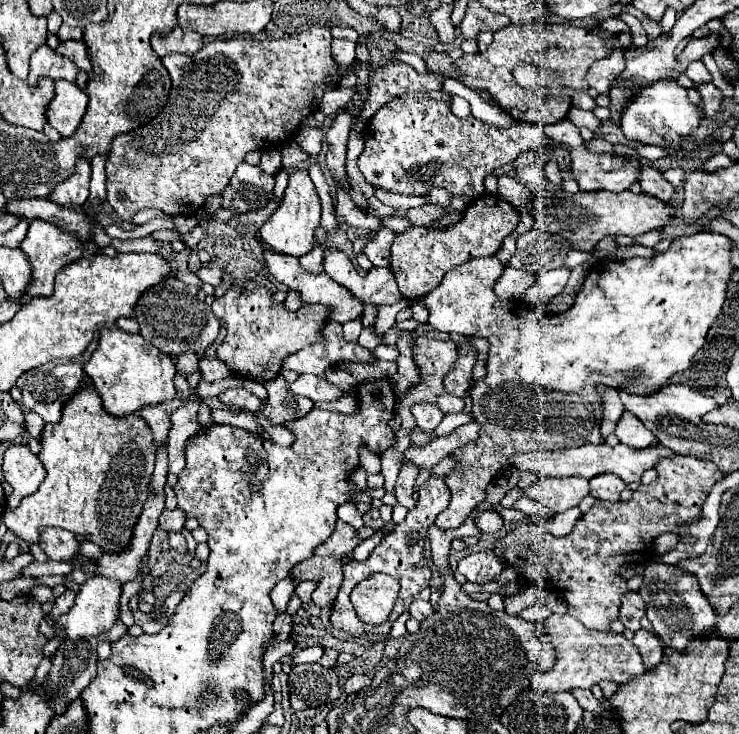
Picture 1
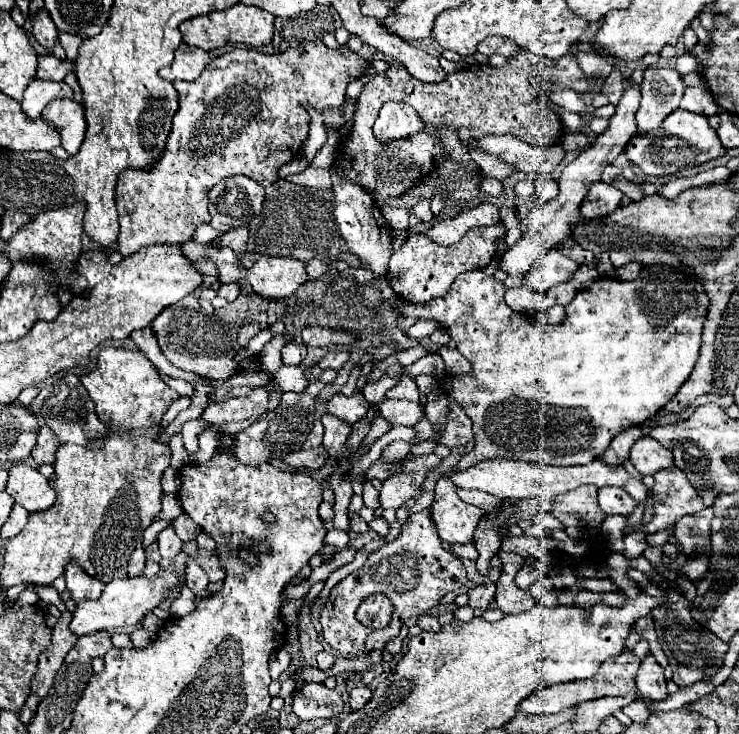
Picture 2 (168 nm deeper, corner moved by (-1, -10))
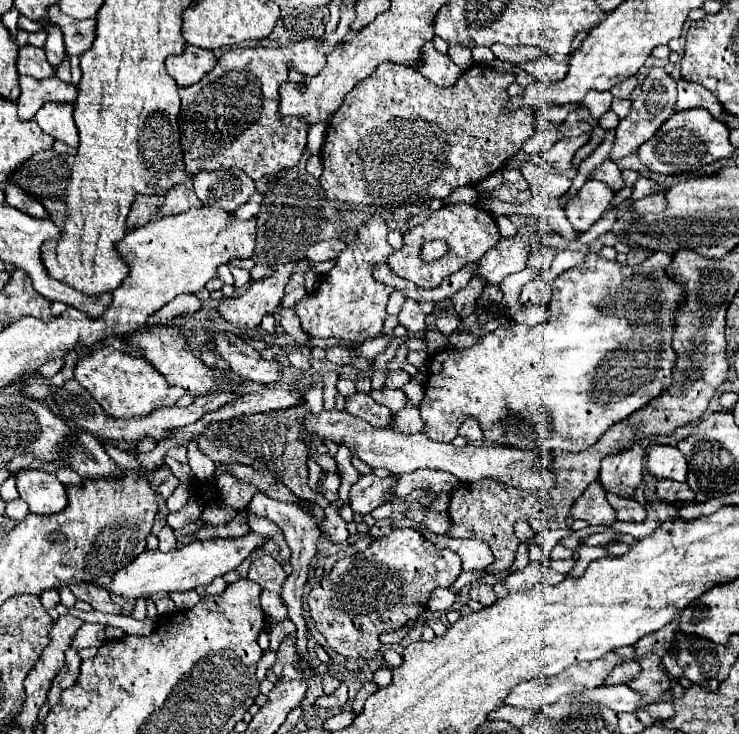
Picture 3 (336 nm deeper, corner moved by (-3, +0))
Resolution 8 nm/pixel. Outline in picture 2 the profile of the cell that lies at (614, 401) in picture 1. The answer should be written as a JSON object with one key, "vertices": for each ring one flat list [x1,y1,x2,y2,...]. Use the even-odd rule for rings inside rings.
{"vertices":[[631,426,629,430,621,430,621,434,617,434,611,440,609,450,603,452,601,460,607,462,607,464,623,464,629,458,629,450,631,450,633,442,637,438,641,438,641,434,643,434,641,426]]}

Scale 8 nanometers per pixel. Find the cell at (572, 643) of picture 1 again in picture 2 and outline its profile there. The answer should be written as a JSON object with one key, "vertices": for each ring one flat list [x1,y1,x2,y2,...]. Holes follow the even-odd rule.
{"vertices":[[629,649,609,659,612,660,607,660,605,664,601,664,599,672,589,680,573,680,573,682,555,684,555,686,535,690,531,696,527,696,519,704,519,710,525,714,555,714,555,712,561,712,565,708,571,708,579,702,585,702,585,700,595,700,595,698,603,698,603,696,625,696,625,694,637,692,635,676,637,676,641,660]]}

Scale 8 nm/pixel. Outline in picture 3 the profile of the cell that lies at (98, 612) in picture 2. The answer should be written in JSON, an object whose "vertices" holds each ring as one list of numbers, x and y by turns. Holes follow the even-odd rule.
{"vertices":[[247,532,237,538,215,538,215,540,193,540,183,548,173,552,147,550,139,554,127,568,121,568,113,582,107,586,109,592,121,594,129,600,139,596,151,596,155,592,185,592,199,586,211,584,217,576,223,576,229,570,235,570,253,550,265,546,267,538,257,532]]}

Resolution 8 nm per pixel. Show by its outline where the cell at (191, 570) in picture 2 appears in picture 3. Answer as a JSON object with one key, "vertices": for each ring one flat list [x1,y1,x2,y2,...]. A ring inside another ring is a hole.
{"vertices":[[215,578,209,586,205,586,205,588,199,588,197,592,199,592,199,596,207,596,207,594,223,594,225,592,225,588,227,588,227,582,223,580,223,578]]}

